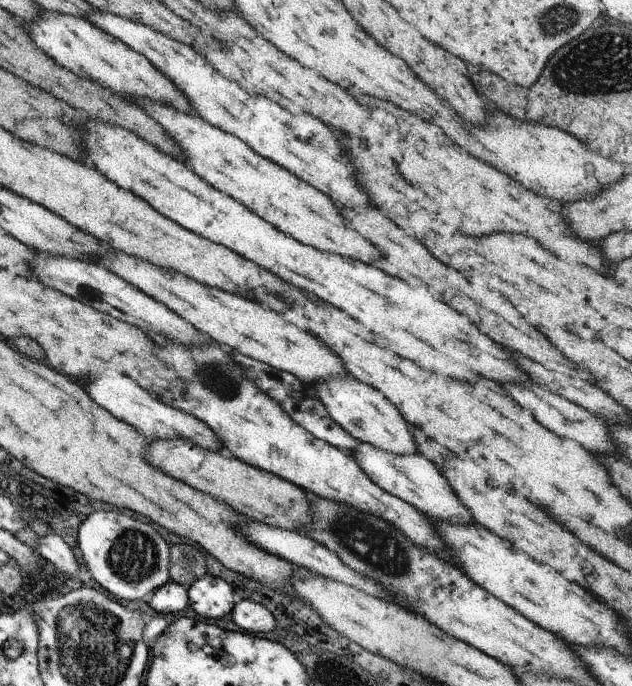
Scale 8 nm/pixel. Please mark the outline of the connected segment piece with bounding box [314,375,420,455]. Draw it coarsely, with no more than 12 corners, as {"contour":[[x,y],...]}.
{"contour":[[350,375],[314,386],[358,442],[420,454],[411,424],[379,390]]}

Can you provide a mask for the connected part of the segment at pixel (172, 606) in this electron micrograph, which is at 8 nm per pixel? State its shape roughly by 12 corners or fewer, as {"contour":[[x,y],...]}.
{"contour":[[170,581],[145,607],[152,614],[176,614],[189,606],[187,590]]}

